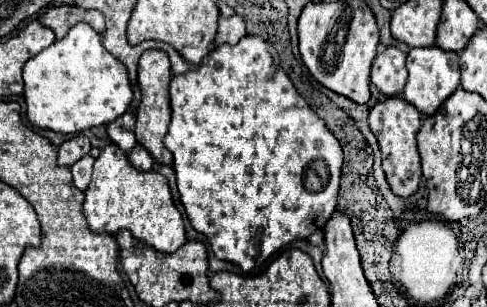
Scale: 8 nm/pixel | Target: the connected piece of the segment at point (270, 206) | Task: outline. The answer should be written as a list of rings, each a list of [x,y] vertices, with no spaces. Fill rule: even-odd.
[[[245,35],[237,45],[219,45],[211,53],[209,61],[199,65],[197,69],[191,69],[189,73],[175,75],[169,85],[169,99],[171,99],[171,123],[169,131],[165,135],[165,147],[173,153],[173,169],[177,175],[177,189],[181,203],[185,207],[185,213],[193,225],[195,231],[203,233],[207,241],[211,243],[211,249],[217,259],[225,259],[231,263],[237,263],[245,273],[253,271],[257,265],[265,263],[273,251],[281,249],[283,245],[289,245],[295,239],[307,239],[313,231],[323,229],[327,219],[337,209],[337,195],[339,195],[339,177],[341,177],[341,165],[343,165],[343,151],[339,141],[329,133],[327,125],[309,109],[305,99],[297,93],[287,73],[279,67],[275,49],[263,39]],[[311,183],[319,183],[321,187],[313,187]]]

